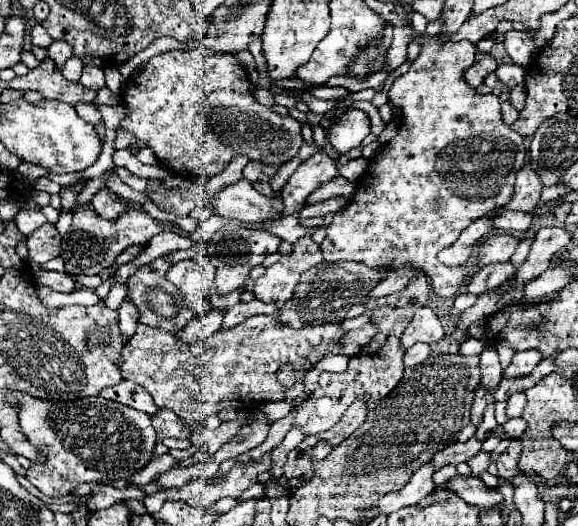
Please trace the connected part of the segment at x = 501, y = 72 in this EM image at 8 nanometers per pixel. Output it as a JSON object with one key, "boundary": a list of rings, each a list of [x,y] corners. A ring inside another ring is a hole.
{"boundary":[[[501,65],[495,75],[499,77],[501,83],[509,85],[509,87],[515,87],[515,85],[521,85],[525,81],[525,73],[527,69],[521,67],[521,65]]]}

